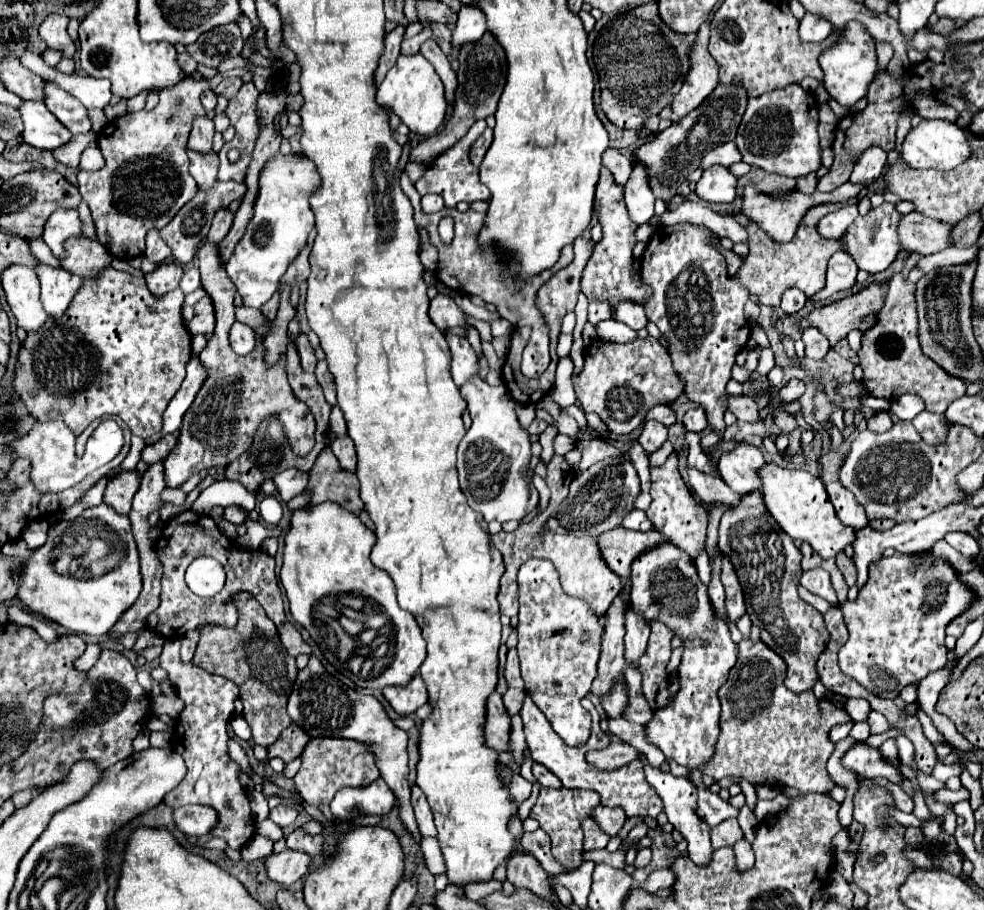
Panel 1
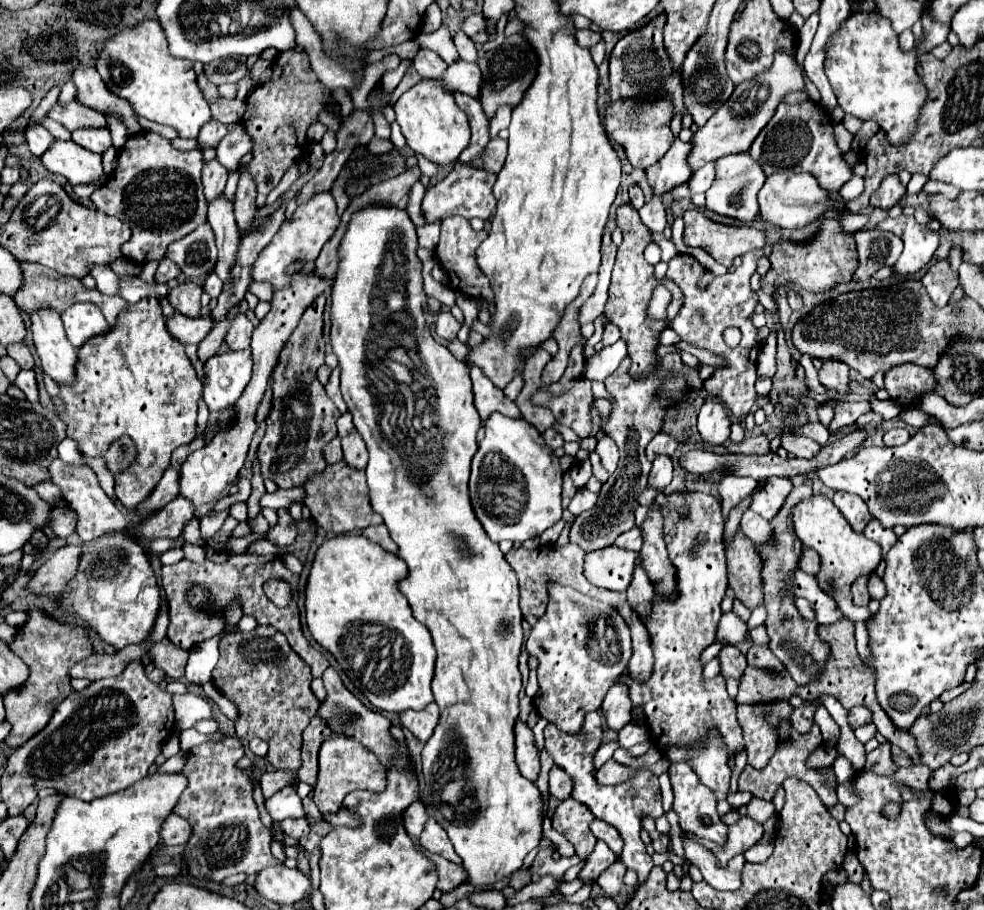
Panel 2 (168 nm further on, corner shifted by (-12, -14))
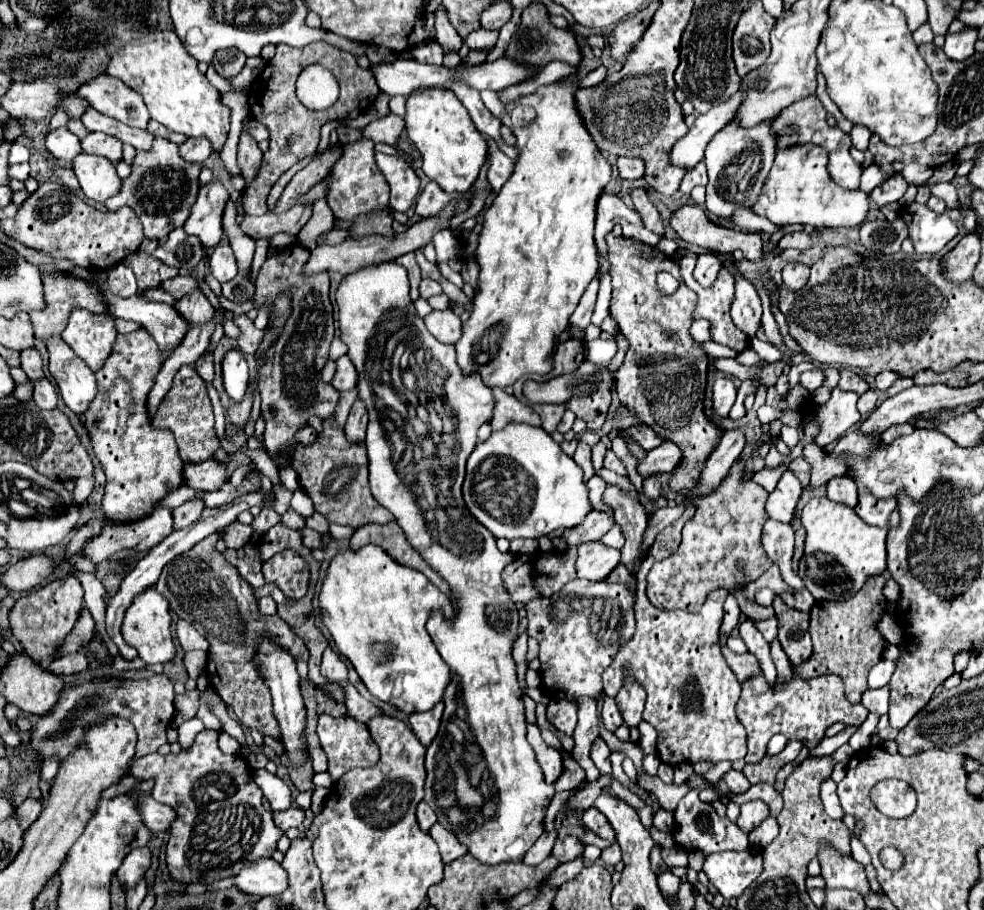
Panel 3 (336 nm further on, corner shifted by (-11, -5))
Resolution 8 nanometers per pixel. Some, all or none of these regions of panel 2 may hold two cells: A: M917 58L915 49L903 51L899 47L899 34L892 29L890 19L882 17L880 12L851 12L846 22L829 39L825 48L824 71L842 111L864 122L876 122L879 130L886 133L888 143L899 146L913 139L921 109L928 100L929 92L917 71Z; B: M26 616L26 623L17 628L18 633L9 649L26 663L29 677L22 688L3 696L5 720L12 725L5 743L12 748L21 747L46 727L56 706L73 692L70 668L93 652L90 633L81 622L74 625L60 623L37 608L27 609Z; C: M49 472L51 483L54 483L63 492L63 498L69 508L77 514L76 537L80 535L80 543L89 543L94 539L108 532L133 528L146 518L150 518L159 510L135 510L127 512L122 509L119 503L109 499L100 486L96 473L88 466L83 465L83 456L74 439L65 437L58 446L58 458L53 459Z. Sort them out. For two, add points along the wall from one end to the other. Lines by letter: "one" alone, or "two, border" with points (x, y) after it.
A: one
B: one
C: two, border (58, 458), (73, 465), (83, 465)

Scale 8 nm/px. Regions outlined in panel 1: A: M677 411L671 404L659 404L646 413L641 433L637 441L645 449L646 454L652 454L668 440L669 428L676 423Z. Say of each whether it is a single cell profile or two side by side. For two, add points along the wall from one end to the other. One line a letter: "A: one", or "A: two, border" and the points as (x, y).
A: two, border (645, 420), (657, 420), (668, 428)

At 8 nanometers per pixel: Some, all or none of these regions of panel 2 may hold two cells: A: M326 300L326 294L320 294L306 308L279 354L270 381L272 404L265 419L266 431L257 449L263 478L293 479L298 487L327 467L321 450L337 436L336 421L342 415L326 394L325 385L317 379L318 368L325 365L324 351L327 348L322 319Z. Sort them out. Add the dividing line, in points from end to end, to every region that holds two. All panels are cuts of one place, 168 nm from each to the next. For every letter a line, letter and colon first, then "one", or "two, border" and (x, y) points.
A: one

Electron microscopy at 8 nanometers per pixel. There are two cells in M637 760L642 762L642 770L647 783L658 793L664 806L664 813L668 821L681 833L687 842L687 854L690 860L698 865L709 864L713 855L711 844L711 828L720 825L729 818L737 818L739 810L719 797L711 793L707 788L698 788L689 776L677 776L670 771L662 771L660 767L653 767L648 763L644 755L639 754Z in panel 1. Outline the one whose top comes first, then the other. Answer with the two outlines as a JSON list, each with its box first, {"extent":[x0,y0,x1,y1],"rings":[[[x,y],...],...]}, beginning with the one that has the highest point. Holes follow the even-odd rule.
[{"extent":[637,754,713,865],"rings":[[[639,754],[637,760],[642,762],[642,770],[647,783],[658,793],[664,806],[664,813],[668,817],[668,821],[681,833],[687,842],[687,854],[690,860],[698,865],[709,864],[713,855],[713,847],[711,844],[711,828],[706,821],[698,816],[698,790],[697,785],[689,778],[689,776],[677,776],[670,771],[662,771],[660,767],[653,767],[648,763],[648,759],[644,755]]]},{"extent":[697,788,739,828],"rings":[[[697,788],[698,790],[698,816],[706,821],[710,828],[720,825],[722,821],[729,818],[737,818],[739,810],[719,797],[711,793],[707,788]]]}]

